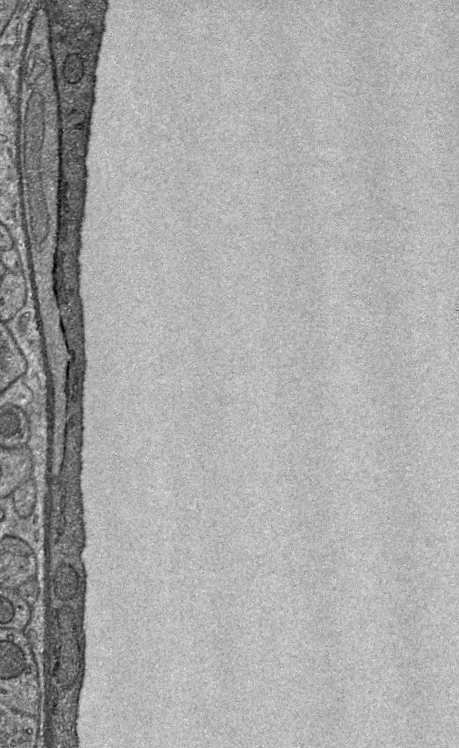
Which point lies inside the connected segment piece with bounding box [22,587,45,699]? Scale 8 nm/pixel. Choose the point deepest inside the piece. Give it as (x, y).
(34, 631)

